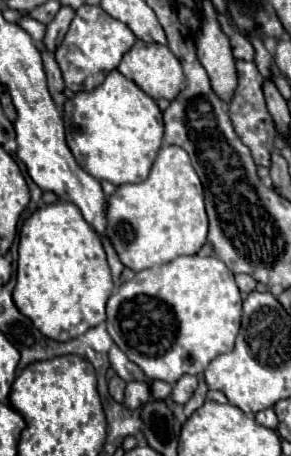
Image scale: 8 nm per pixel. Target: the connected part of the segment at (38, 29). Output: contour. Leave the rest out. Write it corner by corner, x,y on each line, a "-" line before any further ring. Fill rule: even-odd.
23,16
19,22
17,22
31,38
33,38
33,42
41,42
43,40
43,34
45,34
45,24
41,24
41,22
37,22
37,20
33,20
31,16

